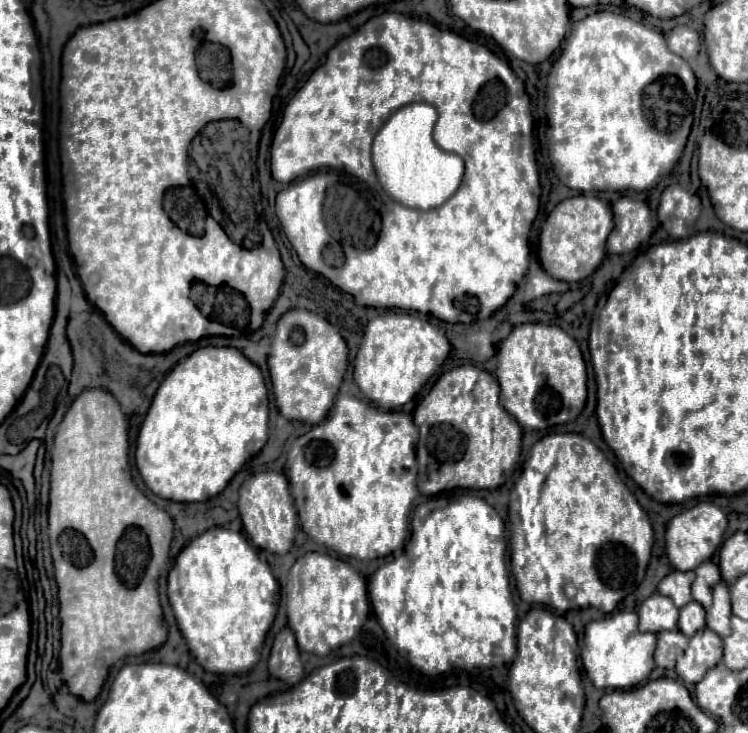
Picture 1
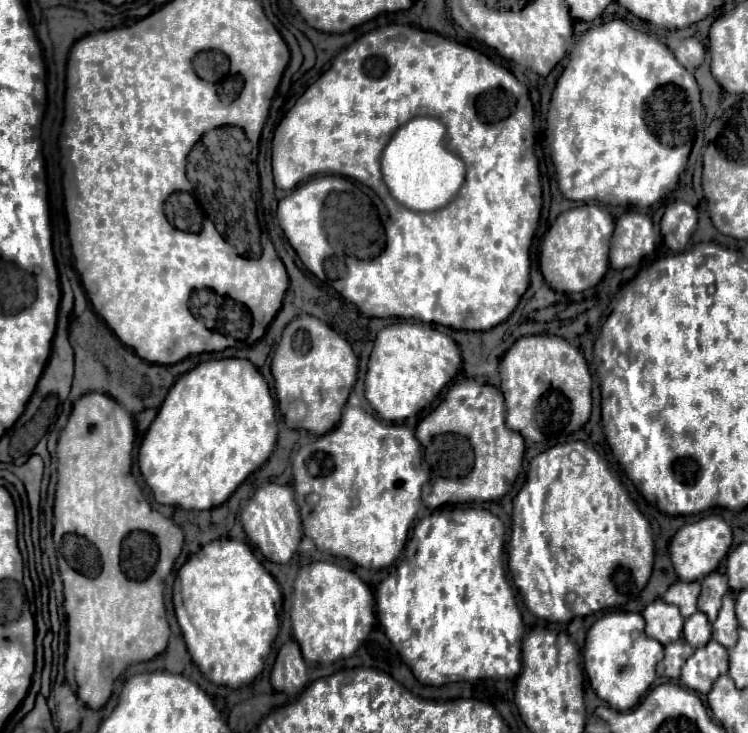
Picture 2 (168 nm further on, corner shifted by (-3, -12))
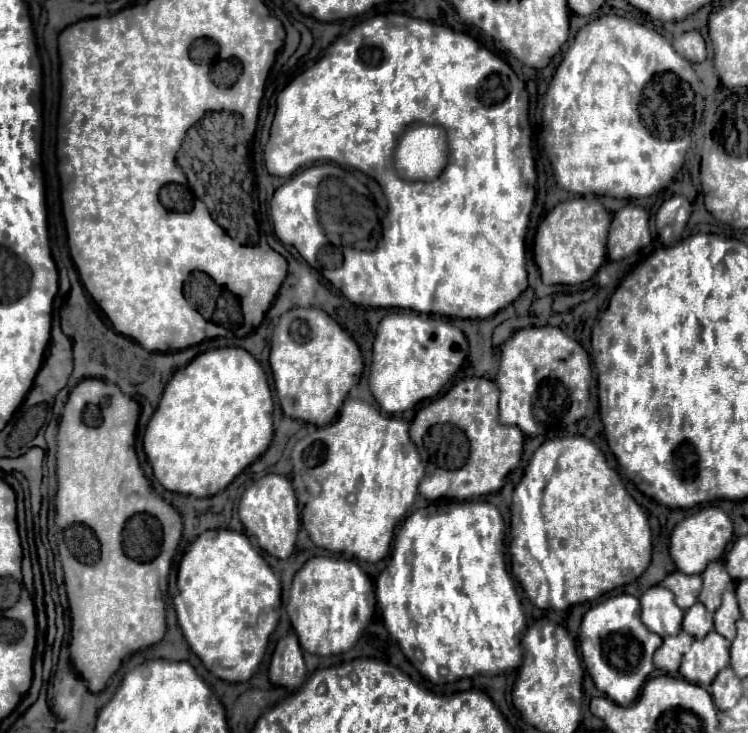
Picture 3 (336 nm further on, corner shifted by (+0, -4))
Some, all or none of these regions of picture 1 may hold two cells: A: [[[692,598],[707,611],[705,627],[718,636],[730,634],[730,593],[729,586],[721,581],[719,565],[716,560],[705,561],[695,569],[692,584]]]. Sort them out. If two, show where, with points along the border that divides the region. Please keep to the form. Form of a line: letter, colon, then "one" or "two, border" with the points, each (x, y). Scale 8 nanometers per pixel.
A: two, border (721, 581), (712, 589), (712, 602), (706, 610)

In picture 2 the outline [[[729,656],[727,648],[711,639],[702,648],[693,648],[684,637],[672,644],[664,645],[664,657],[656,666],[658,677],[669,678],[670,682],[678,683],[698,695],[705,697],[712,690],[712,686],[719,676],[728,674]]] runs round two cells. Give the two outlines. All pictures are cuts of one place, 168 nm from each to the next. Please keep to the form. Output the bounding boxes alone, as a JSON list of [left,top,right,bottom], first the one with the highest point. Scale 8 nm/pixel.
[[656,637,696,683],[680,639,728,697]]

